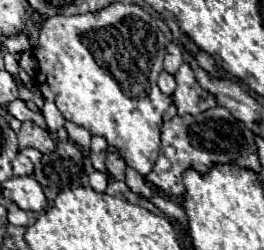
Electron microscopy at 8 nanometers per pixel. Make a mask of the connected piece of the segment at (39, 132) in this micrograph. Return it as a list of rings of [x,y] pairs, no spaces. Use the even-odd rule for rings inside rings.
[[[24,122],[18,132],[18,144],[20,148],[36,148],[42,154],[50,154],[56,150],[56,144],[48,130],[40,128],[34,122]]]

